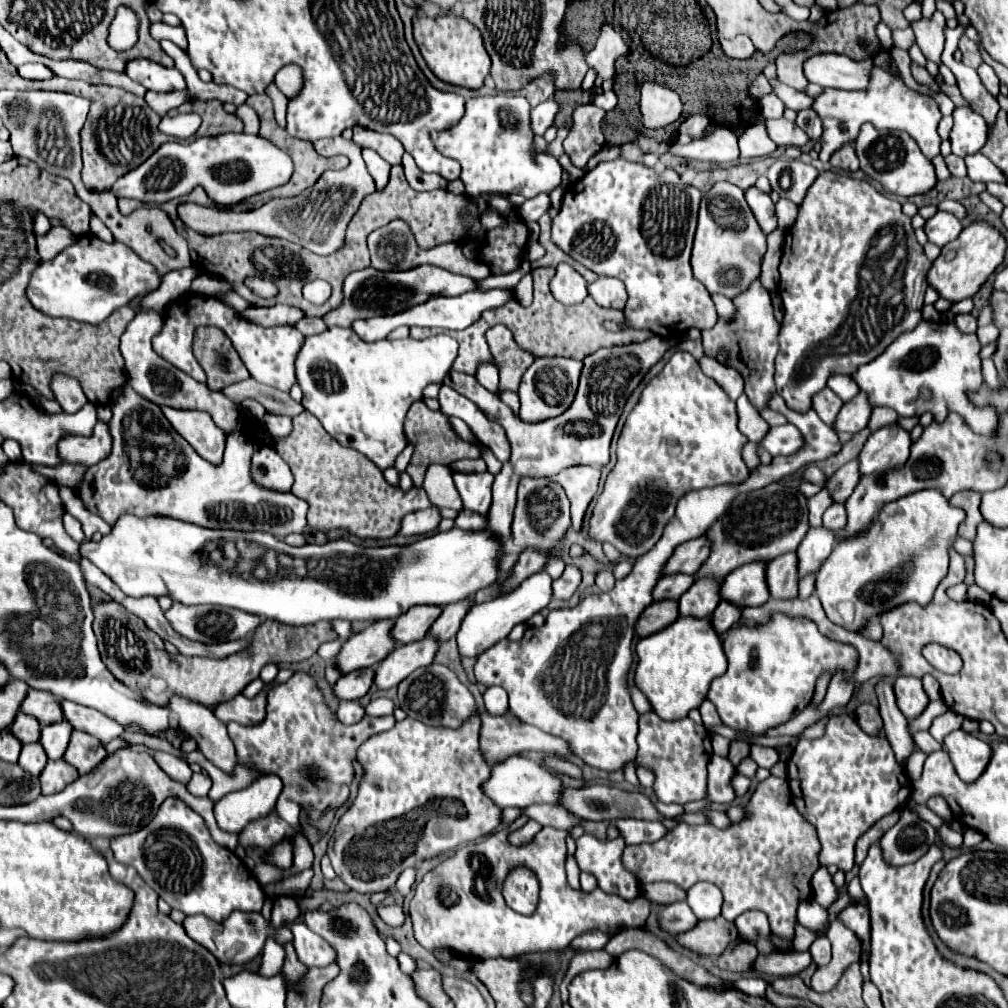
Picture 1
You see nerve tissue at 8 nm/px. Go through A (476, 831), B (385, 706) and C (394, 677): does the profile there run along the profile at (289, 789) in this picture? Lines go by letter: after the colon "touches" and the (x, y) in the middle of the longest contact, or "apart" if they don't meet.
A: touches (371, 736)
B: touches (378, 716)
C: apart

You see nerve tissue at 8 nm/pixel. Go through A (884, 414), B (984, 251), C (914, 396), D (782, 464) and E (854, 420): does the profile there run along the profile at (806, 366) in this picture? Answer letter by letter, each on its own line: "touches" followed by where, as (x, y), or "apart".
A: apart
B: touches (927, 274)
C: touches (886, 347)
D: touches (789, 406)
E: apart

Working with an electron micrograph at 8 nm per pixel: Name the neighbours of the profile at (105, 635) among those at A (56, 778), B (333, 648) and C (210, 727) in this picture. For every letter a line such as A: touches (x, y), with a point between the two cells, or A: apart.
A: apart
B: touches (325, 642)
C: touches (189, 700)

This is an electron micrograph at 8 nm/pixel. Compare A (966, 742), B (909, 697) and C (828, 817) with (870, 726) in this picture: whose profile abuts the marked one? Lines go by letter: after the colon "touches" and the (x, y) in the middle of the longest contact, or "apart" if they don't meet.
A: apart
B: apart
C: touches (863, 730)

